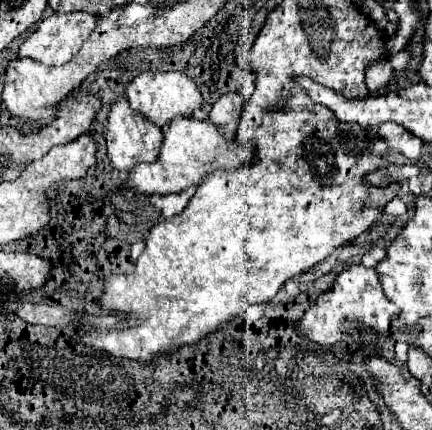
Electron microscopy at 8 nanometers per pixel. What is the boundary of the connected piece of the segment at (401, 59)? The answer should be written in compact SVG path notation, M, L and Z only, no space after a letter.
M406 48L400 50L398 54L392 54L392 56L390 56L390 64L392 64L392 68L394 68L396 72L404 72L406 66L408 66L408 60L410 60L410 52L408 52Z

